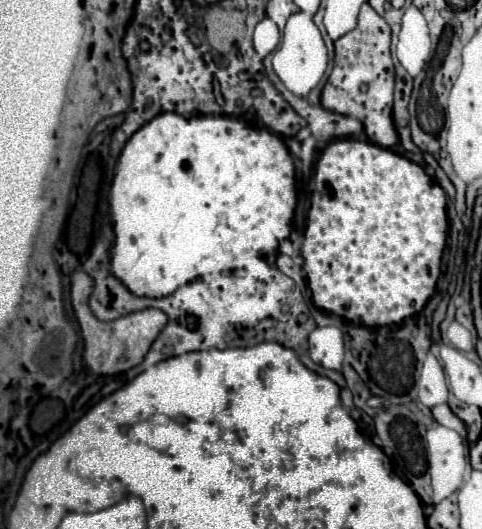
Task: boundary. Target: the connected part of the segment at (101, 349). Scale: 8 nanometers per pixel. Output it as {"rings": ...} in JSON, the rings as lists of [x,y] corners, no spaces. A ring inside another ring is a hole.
{"rings":[[[74,272],[72,274],[72,290],[70,300],[74,306],[76,320],[80,324],[80,332],[84,338],[84,364],[98,376],[118,376],[134,366],[138,366],[144,356],[148,354],[152,342],[162,332],[162,328],[168,324],[168,316],[160,312],[158,308],[146,308],[128,316],[122,316],[114,322],[100,322],[94,318],[94,314],[88,308],[88,298],[92,294],[92,278],[86,272]]]}

